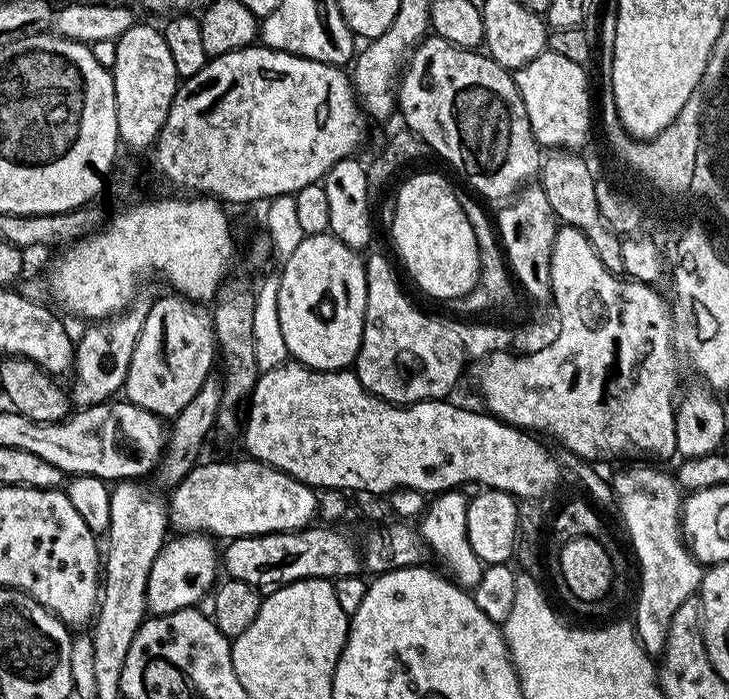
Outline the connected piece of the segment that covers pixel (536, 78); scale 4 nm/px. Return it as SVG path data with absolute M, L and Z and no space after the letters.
M547 50L539 52L536 57L532 59L529 64L523 64L522 67L515 69L514 79L516 82L516 89L518 94L522 98L522 102L526 106L526 114L530 118L530 130L534 134L536 143L543 146L548 150L580 150L583 149L583 144L588 140L588 131L592 128L592 120L594 124L594 112L592 116L592 96L588 93L588 76L586 73L585 65L579 64L578 62L570 62L570 58L562 58L562 54L554 54Z

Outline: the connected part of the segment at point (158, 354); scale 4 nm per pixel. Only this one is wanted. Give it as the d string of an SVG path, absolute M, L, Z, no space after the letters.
M171 294L156 300L146 311L146 322L142 326L142 334L134 346L134 354L130 358L130 370L126 370L123 395L128 403L142 410L150 410L150 414L161 418L175 418L202 390L202 386L213 375L212 360L217 359L216 335L212 332L212 313L203 303L188 299L187 296Z

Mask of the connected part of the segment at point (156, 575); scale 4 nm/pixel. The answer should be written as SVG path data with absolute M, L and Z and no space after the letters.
M180 534L175 538L177 540L169 539L165 543L158 558L154 558L154 566L150 566L150 578L146 582L146 602L152 616L165 616L199 605L199 600L204 595L205 599L217 583L218 548L212 545L215 543L204 534Z

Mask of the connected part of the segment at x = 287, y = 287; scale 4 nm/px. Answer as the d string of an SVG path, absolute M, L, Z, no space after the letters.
M331 234L305 236L298 250L283 261L284 269L278 272L278 326L282 326L282 338L286 338L288 355L293 361L320 372L339 372L355 365L366 314L365 263L365 257L357 249Z

